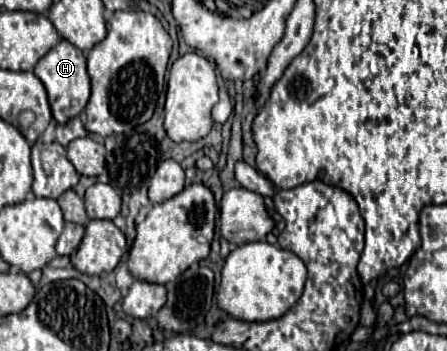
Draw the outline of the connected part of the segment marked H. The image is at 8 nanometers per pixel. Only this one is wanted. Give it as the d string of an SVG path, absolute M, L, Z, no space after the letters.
M62 39L48 55L44 55L34 67L34 75L44 83L48 91L52 117L58 123L66 123L68 119L76 117L86 107L90 99L90 77L86 73L86 55L70 41Z

